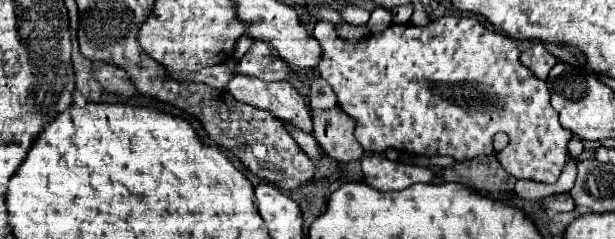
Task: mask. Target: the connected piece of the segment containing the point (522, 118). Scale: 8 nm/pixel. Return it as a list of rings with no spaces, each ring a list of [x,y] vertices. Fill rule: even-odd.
[[[445,17],[445,21],[439,19],[427,27],[393,23],[385,31],[377,35],[369,33],[353,43],[339,37],[333,23],[317,21],[313,35],[323,47],[319,75],[335,91],[337,105],[357,119],[355,139],[367,153],[385,153],[393,147],[407,155],[451,155],[457,161],[495,153],[505,171],[517,179],[535,179],[543,183],[555,183],[559,179],[561,169],[569,159],[567,143],[573,135],[561,127],[559,117],[551,107],[547,83],[521,65],[521,51],[509,35],[495,33],[473,17]],[[501,131],[509,135],[509,145],[495,151],[493,137]]]

